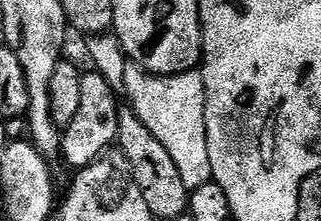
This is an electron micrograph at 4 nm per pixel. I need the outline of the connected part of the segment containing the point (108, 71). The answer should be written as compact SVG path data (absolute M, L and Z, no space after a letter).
M113 34L95 35L88 43L86 51L94 62L93 70L102 75L116 93L122 93L126 87L129 106L133 107L136 117L152 129L152 137L168 149L187 189L194 192L211 183L214 174L212 160L208 158L206 86L201 70L185 71L179 75L151 75L140 66L128 65L126 53Z

